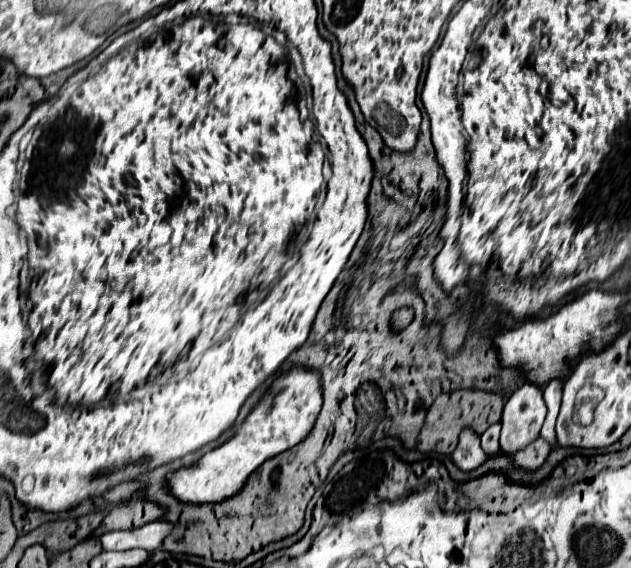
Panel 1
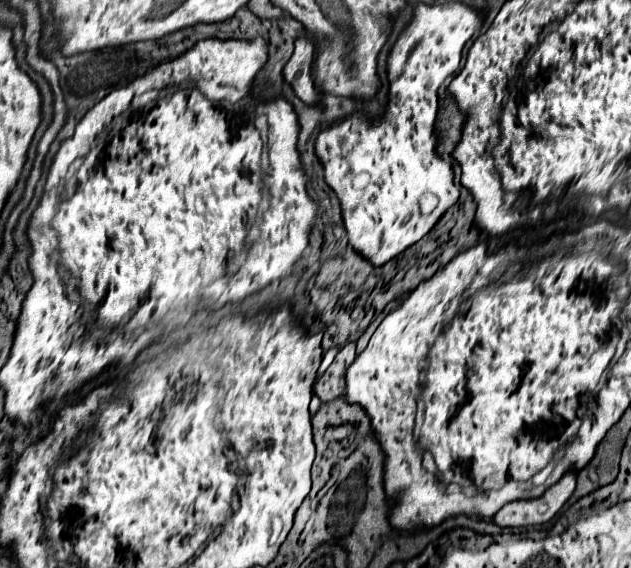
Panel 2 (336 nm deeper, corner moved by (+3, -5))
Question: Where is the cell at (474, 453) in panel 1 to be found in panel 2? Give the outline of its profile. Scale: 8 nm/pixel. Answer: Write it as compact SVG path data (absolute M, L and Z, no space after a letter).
M568 472L560 482L550 486L544 496L536 500L518 500L506 504L496 516L494 522L498 526L532 526L532 524L544 524L552 520L566 500L572 496L576 488L576 472Z

